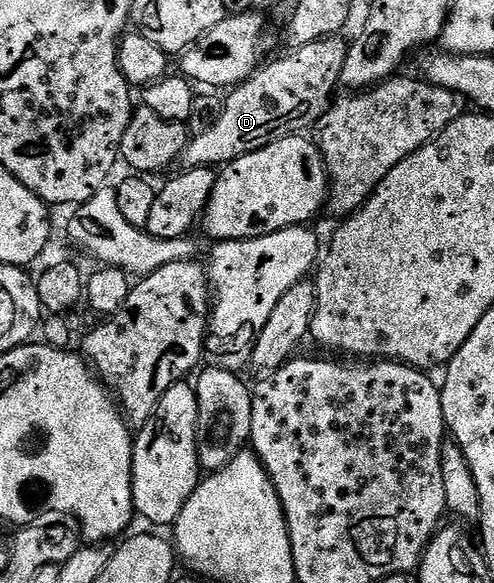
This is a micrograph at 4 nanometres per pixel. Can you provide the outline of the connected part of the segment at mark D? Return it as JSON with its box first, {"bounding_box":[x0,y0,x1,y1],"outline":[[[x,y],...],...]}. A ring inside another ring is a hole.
{"bounding_box":[182,37,349,169],"outline":[[[340,37],[319,39],[310,45],[302,45],[289,50],[287,52],[289,55],[284,55],[281,59],[274,60],[273,63],[265,62],[249,79],[236,84],[227,92],[224,99],[222,117],[218,117],[218,121],[214,121],[214,125],[210,125],[206,133],[192,135],[189,138],[182,156],[182,162],[185,163],[183,166],[188,169],[194,167],[219,169],[246,153],[254,153],[262,149],[273,139],[285,139],[288,135],[307,132],[308,126],[309,130],[313,125],[319,123],[333,102],[332,90],[341,86],[340,74],[342,65],[346,65],[349,49],[349,44],[343,43],[342,40],[343,38]]]}

